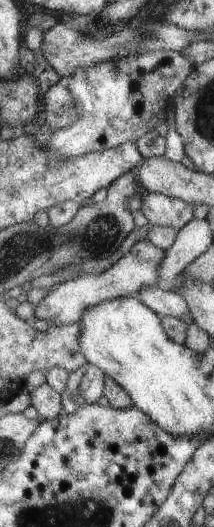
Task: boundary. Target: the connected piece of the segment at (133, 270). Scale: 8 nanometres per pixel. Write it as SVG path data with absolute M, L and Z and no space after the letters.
M147 239L136 241L130 249L111 266L96 275L83 274L70 281L50 288L49 292L34 306L33 320L44 320L47 325L73 324L87 307L104 300L117 297L135 296L143 286L155 284L158 277L158 264L164 252L155 248Z

